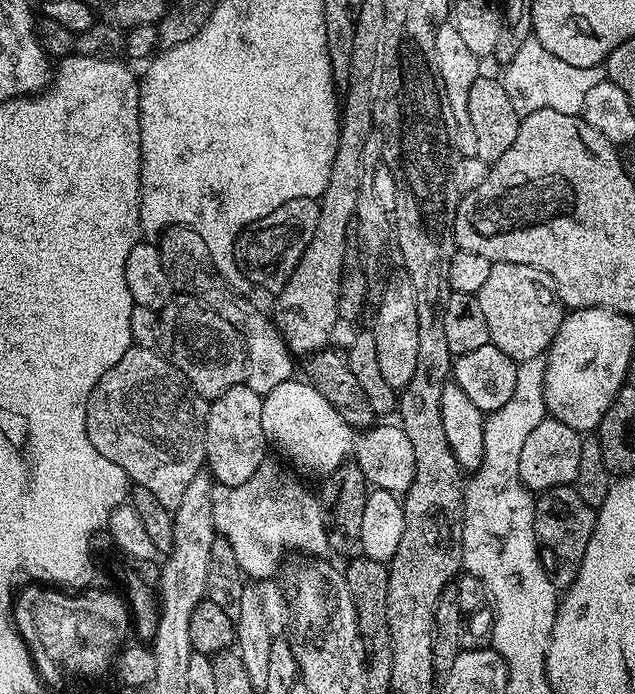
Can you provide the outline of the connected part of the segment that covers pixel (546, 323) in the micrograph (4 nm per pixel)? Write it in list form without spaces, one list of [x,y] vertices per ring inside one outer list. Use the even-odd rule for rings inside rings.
[[[518,262],[493,264],[476,297],[492,335],[490,343],[517,362],[544,356],[566,315],[564,305],[556,297],[556,284],[551,278],[534,266]]]

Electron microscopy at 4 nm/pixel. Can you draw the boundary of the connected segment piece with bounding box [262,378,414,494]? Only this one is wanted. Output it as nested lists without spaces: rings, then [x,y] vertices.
[[[301,380],[282,382],[263,396],[262,430],[267,443],[276,447],[293,469],[313,472],[319,478],[327,478],[334,470],[345,467],[344,456],[352,452],[351,463],[362,470],[372,488],[397,494],[407,492],[410,482],[414,482],[414,446],[410,446],[410,438],[406,438],[399,423],[380,422],[364,431],[346,427],[342,414],[322,398],[313,384]]]

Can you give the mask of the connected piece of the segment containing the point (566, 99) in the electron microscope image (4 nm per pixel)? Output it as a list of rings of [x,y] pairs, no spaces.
[[[534,38],[522,42],[518,54],[514,54],[514,58],[503,65],[502,71],[506,95],[510,97],[510,103],[521,118],[529,116],[534,110],[559,110],[561,114],[581,115],[586,94],[592,87],[598,86],[598,82],[606,79],[603,67],[570,66],[570,62],[562,62],[562,58],[554,58],[554,54],[550,54],[550,50],[546,50],[546,46]]]

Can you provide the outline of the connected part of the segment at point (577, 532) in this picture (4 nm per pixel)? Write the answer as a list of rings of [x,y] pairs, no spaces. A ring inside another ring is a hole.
[[[563,484],[557,488],[548,488],[535,497],[536,505],[536,538],[541,547],[540,561],[548,578],[560,578],[549,574],[562,574],[568,580],[568,568],[576,564],[578,556],[584,556],[588,548],[590,534],[594,534],[596,509],[586,506],[578,498],[575,487]]]

